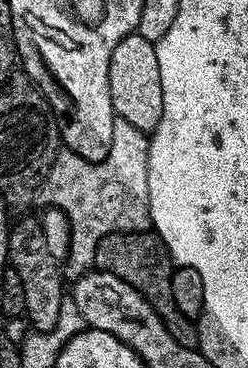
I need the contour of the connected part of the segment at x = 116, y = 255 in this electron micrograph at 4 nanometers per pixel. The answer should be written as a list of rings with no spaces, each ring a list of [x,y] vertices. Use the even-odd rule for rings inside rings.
[[[150,230],[115,231],[97,245],[94,266],[100,271],[113,273],[113,277],[121,277],[121,281],[133,285],[133,289],[137,289],[137,293],[141,293],[141,297],[149,301],[149,305],[161,317],[169,333],[173,333],[173,337],[177,337],[181,345],[198,348],[199,333],[196,324],[194,322],[191,324],[183,316],[183,311],[175,300],[175,287],[171,284],[171,271],[173,272],[171,254],[165,249],[158,235]]]

